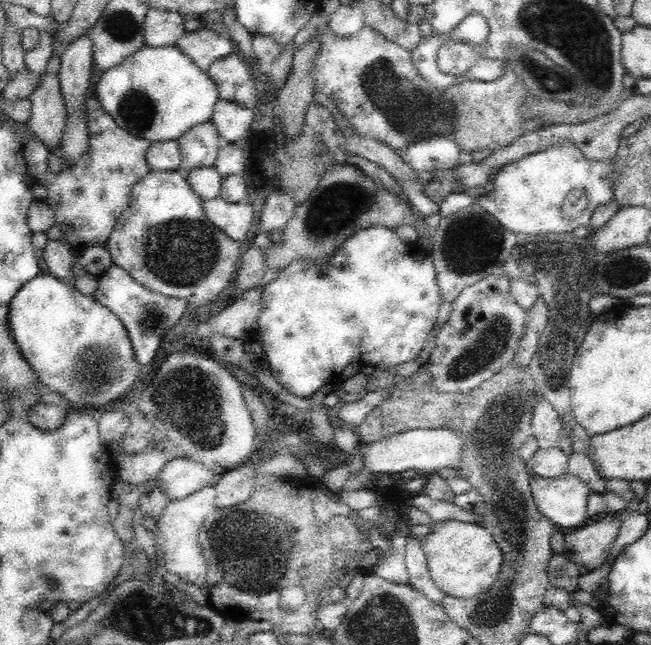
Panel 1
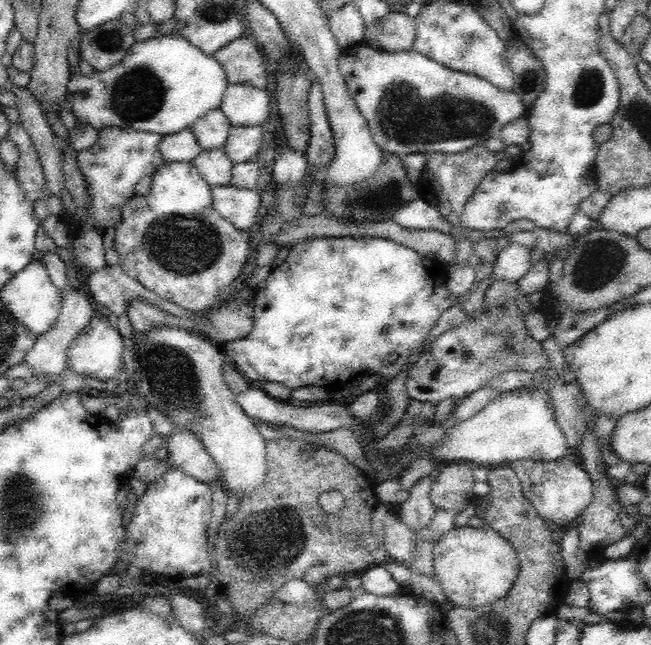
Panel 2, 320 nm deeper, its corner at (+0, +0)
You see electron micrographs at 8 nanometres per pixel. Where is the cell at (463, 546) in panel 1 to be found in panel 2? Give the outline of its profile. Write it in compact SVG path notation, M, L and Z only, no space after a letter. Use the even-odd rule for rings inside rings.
M488 525L454 527L433 544L433 578L454 607L478 608L503 599L514 584L520 561L512 545Z

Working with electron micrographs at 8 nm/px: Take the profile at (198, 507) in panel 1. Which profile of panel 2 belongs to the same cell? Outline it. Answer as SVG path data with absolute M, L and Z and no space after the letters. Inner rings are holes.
M168 466L164 474L149 484L145 494L138 499L132 520L125 526L126 534L119 560L126 562L128 567L137 566L149 578L154 578L150 574L160 574L161 578L168 576L178 580L186 576L208 574L212 566L207 546L207 528L212 516L212 494L212 490L205 483L188 476L182 470Z

